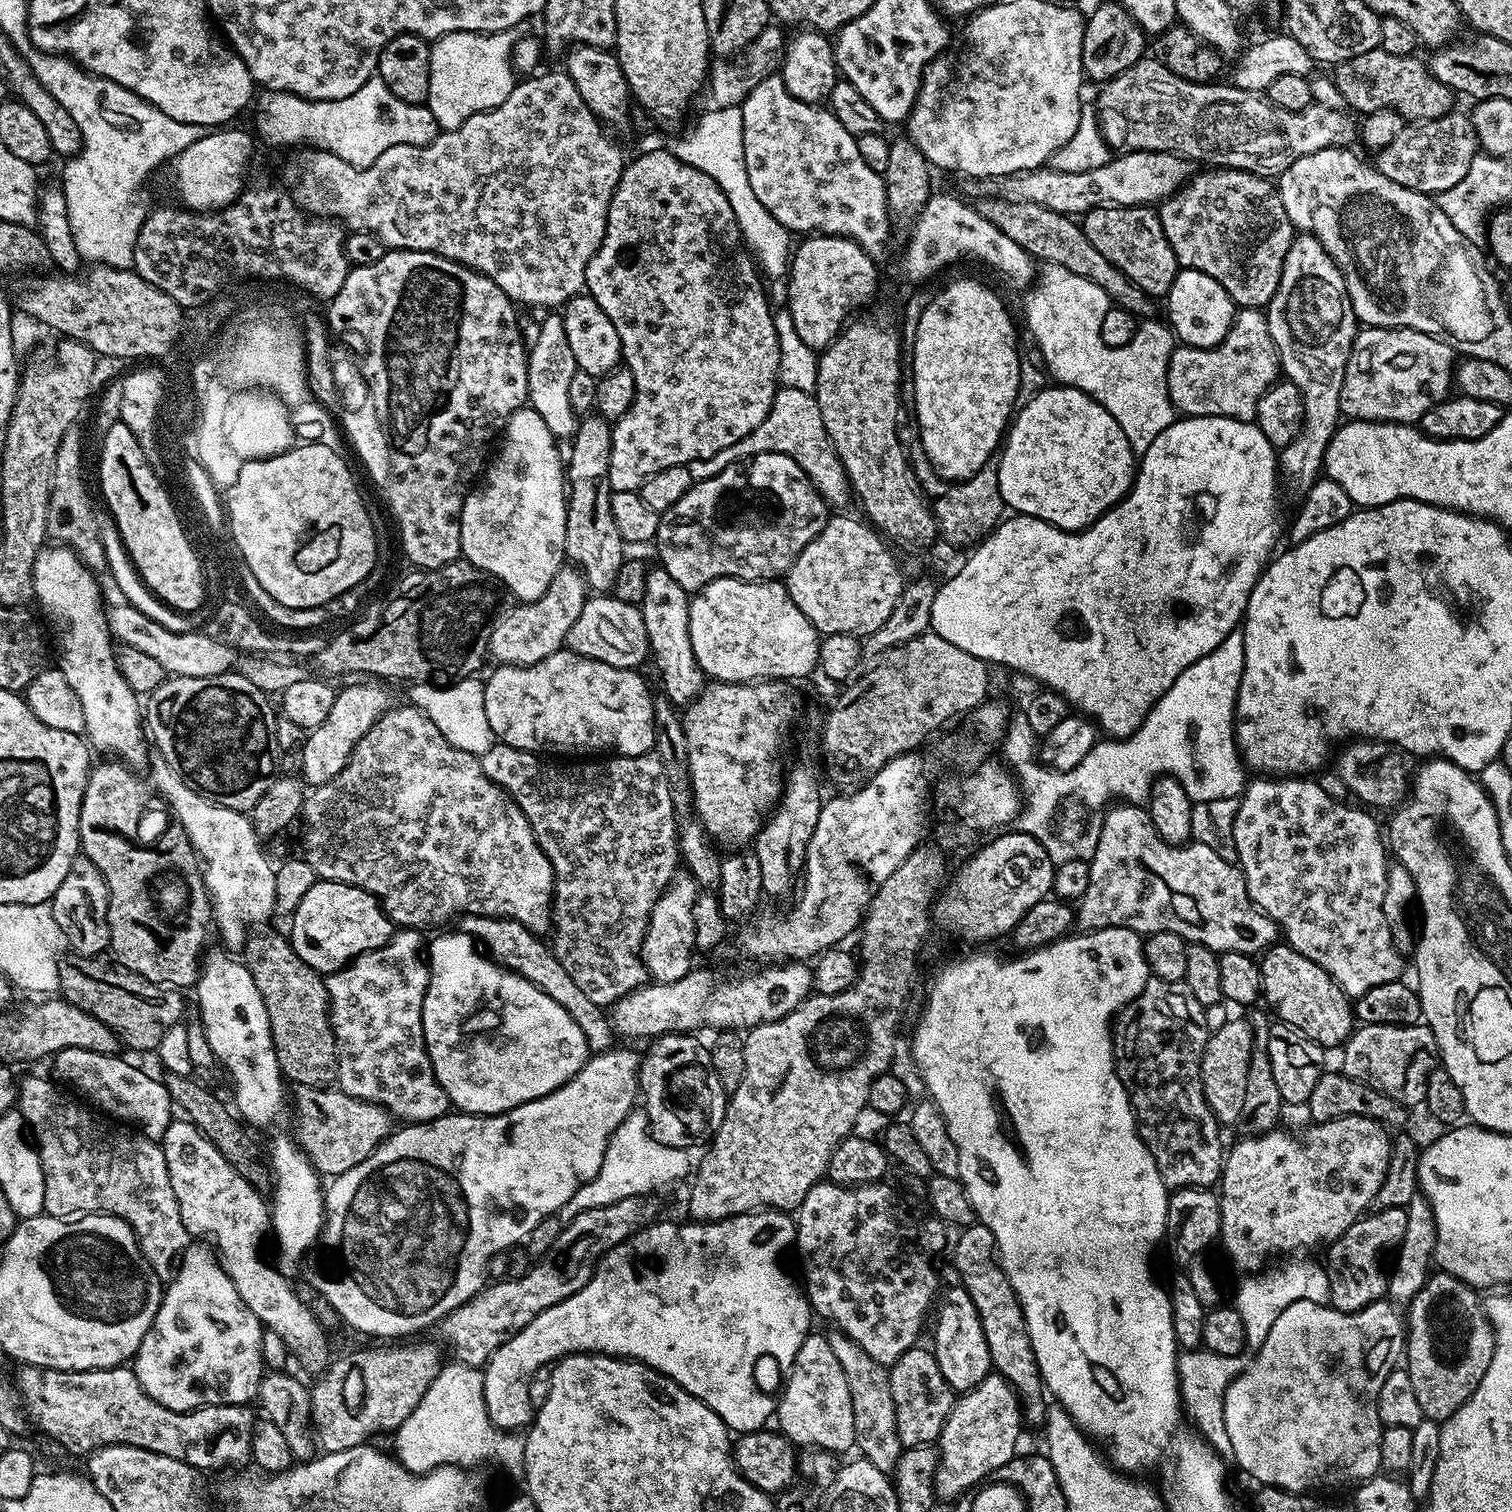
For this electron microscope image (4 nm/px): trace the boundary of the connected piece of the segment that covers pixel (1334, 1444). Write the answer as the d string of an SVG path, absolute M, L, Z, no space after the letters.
M1385 1298L1376 1300L1370 1306L1366 1306L1357 1312L1340 1312L1337 1308L1329 1306L1319 1300L1299 1300L1278 1318L1274 1318L1274 1326L1270 1326L1270 1334L1266 1334L1266 1342L1262 1342L1260 1348L1255 1349L1253 1360L1247 1361L1246 1367L1240 1375L1230 1382L1224 1399L1224 1413L1226 1414L1226 1434L1230 1434L1230 1446L1232 1447L1231 1459L1248 1476L1257 1480L1257 1485L1284 1488L1288 1492L1305 1494L1311 1488L1336 1488L1339 1484L1359 1485L1365 1480L1371 1480L1381 1471L1380 1467L1380 1443L1384 1428L1378 1414L1378 1396L1382 1394L1382 1384L1386 1378L1401 1363L1406 1352L1406 1320L1401 1309L1393 1301Z

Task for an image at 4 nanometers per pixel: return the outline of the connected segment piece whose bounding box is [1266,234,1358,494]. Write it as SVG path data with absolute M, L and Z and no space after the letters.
M1300 234L1295 237L1286 254L1286 262L1282 266L1282 278L1278 282L1278 290L1266 309L1270 338L1276 347L1278 363L1283 375L1298 386L1300 397L1304 403L1304 414L1300 421L1298 434L1289 444L1283 445L1278 452L1278 476L1292 492L1303 494L1310 486L1321 479L1324 467L1324 455L1330 446L1332 436L1342 423L1340 395L1342 394L1342 378L1346 374L1346 362L1350 358L1352 343L1358 331L1358 321L1350 294L1346 290L1346 282L1338 270L1338 266L1326 254L1326 250L1311 234Z

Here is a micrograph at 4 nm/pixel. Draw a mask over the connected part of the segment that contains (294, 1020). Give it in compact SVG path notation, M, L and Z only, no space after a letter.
M253 933L242 955L266 1005L272 1045L285 1081L311 1088L333 1087L337 1083L338 1054L323 975L302 961L285 935Z

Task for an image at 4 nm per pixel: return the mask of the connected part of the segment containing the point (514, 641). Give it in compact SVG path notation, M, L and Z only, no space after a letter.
M560 568L558 574L554 574L554 582L546 586L546 594L542 594L542 598L529 604L517 603L500 619L494 634L490 634L488 650L491 659L496 659L497 665L530 666L542 662L542 658L550 658L550 654L561 651L570 634L570 626L574 626L578 614L582 614L582 606L589 595L590 589L584 583L584 575L580 573L579 568Z

